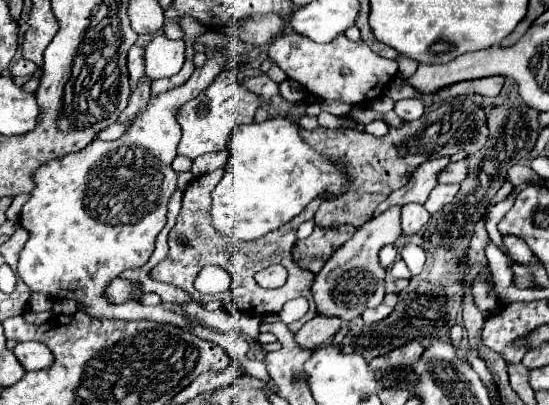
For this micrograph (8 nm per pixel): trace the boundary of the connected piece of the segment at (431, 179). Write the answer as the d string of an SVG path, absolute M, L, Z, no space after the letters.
M436 158L436 160L430 160L426 164L422 164L420 168L414 170L412 178L408 180L408 184L404 188L400 188L398 192L392 192L378 208L376 208L376 214L382 214L384 210L388 210L390 206L404 206L408 202L418 202L418 204L424 204L430 190L436 186L438 182L438 174L440 170L444 170L448 166L448 158Z

